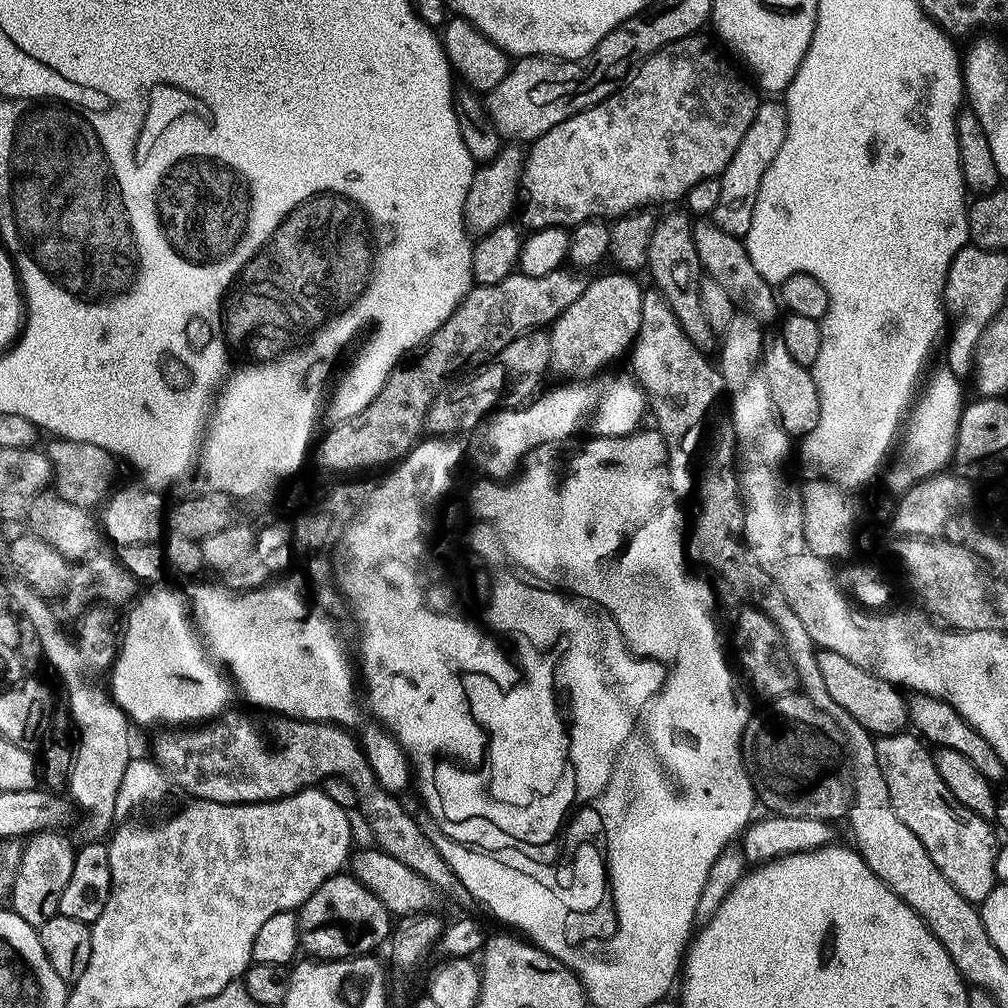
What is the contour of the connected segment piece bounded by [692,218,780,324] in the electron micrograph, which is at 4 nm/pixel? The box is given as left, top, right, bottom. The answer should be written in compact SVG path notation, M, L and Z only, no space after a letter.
M706 218L700 221L697 219L693 223L692 233L703 273L726 291L727 297L739 311L754 317L761 324L767 324L773 319L774 322L777 319L778 310L780 311L777 293L773 285L768 284L755 269L743 241L737 236L727 234Z

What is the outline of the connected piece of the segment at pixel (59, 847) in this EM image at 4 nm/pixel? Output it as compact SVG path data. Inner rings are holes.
M55 831L37 832L35 835L29 835L20 849L20 861L16 864L12 883L10 911L33 926L57 915L60 895L70 879L74 850L72 846L69 847L59 840L58 836Z

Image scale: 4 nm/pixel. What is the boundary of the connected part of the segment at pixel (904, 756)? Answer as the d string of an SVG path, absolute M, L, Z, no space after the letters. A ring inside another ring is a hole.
M907 731L895 732L893 736L882 736L876 742L878 766L882 766L882 774L886 778L886 787L890 789L890 802L918 834L918 842L926 846L926 854L934 858L934 866L942 870L942 874L968 900L981 902L990 894L997 883L996 873L992 869L994 853L998 847L997 833L987 828L985 817L971 812L942 782L936 769L936 762L929 745L921 737Z

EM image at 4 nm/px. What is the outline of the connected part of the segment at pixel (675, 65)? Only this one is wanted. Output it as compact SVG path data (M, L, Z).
M697 34L686 38L678 38L666 45L661 51L644 57L635 71L627 77L626 83L620 86L625 86L625 88L617 87L615 89L617 92L613 96L605 95L592 107L584 108L580 112L575 112L572 116L567 116L565 120L558 122L558 126L550 126L550 130L546 130L546 134L542 134L536 140L531 141L529 148L532 149L527 149L524 158L524 169L520 175L520 194L518 197L518 220L520 216L521 221L519 220L519 223L525 229L571 229L573 226L587 220L615 218L624 216L627 212L644 210L652 206L648 204L664 204L667 200L680 200L691 188L698 187L703 180L708 180L711 176L712 179L719 177L720 173L726 170L730 158L734 158L734 150L738 150L738 142L742 142L750 122L754 122L754 114L762 100L761 97L756 97L757 89L751 83L748 85L702 37L703 35Z

